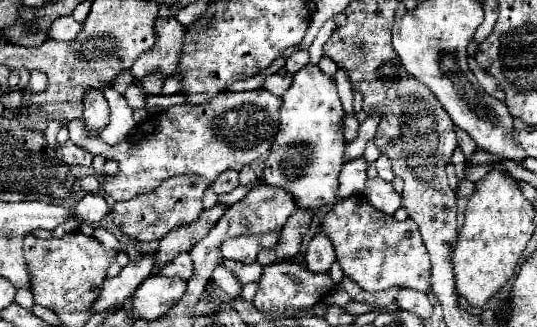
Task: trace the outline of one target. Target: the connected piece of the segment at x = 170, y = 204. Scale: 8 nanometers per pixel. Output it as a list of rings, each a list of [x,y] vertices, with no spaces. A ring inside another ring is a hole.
[[[186,174],[186,176],[176,176],[166,182],[162,182],[154,192],[148,196],[136,196],[134,200],[128,202],[116,202],[112,206],[112,218],[114,224],[132,240],[136,242],[152,242],[152,240],[162,240],[168,232],[174,228],[186,226],[194,222],[202,208],[202,196],[204,188],[210,188],[212,184],[196,174]]]

